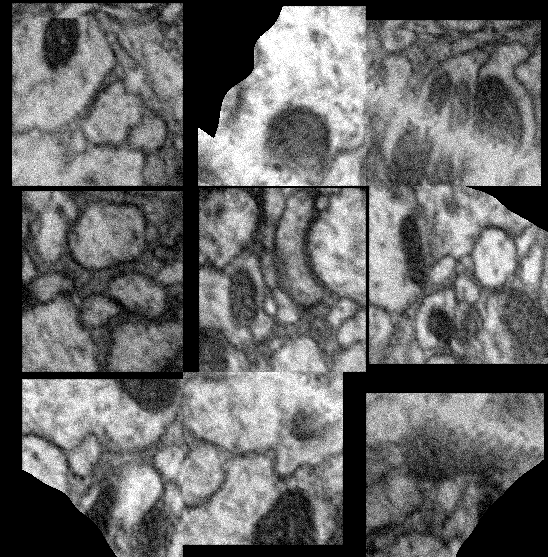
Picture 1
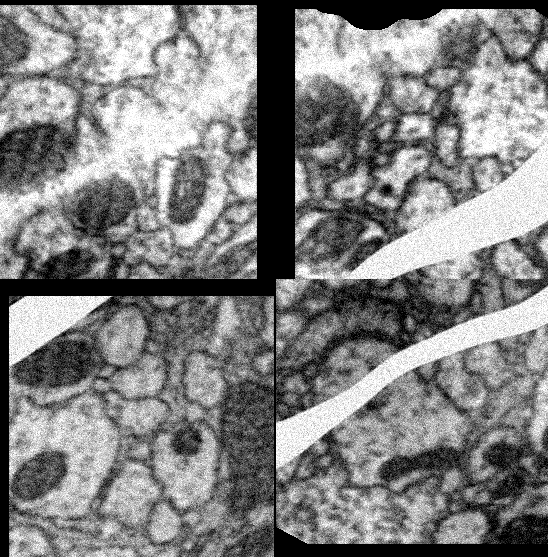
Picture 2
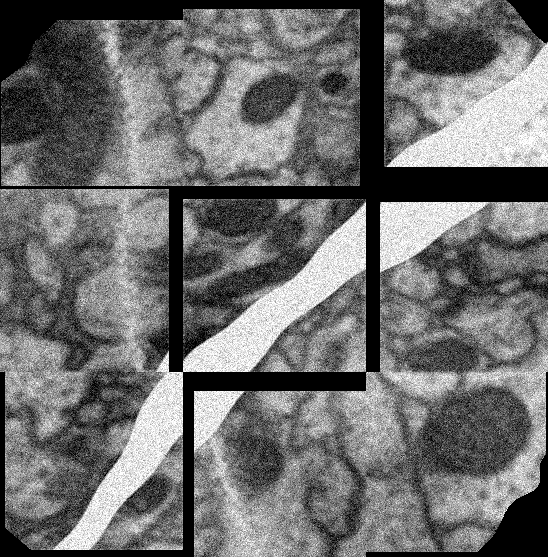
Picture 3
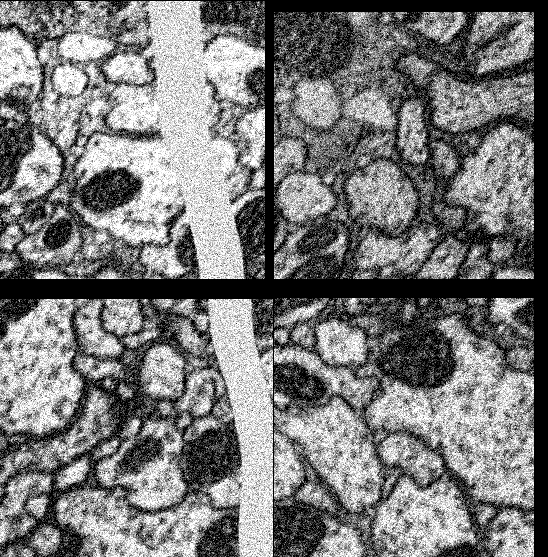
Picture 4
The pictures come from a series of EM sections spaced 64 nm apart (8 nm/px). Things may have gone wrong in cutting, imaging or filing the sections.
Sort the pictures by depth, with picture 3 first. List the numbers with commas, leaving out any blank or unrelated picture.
3, 4, 2, 1

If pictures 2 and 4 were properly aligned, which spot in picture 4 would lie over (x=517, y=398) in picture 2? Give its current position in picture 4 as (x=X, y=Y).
(x=110, y=252)

